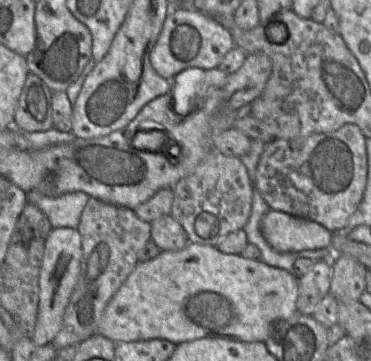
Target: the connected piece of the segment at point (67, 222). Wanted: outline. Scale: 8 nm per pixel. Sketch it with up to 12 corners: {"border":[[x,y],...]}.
{"border":[[27,193],[52,229],[77,229],[90,196]]}

